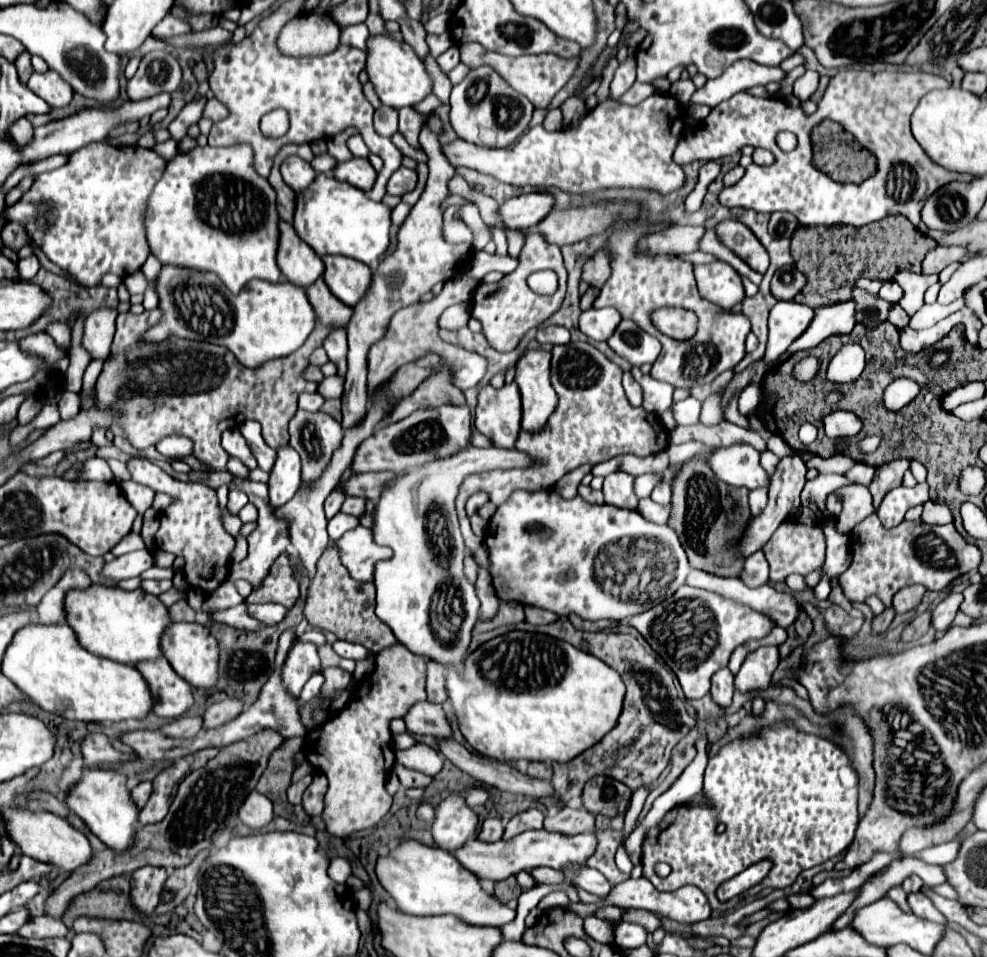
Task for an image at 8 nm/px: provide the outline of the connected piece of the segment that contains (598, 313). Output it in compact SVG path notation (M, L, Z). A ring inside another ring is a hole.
M589 308L579 318L579 330L587 334L593 340L607 340L617 324L621 322L621 316L615 308Z

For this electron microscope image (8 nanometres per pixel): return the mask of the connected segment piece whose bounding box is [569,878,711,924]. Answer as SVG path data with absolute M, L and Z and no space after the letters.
M627 878L623 884L615 886L609 894L609 898L605 902L598 903L578 903L570 905L569 908L574 912L577 912L583 919L595 914L599 907L603 906L631 906L631 908L643 908L643 910L649 910L653 914L657 914L659 918L667 918L667 920L675 920L679 924L695 924L695 922L703 922L711 916L711 908L709 908L709 902L705 898L705 894L695 888L695 886L686 885L679 890L673 890L673 892L659 892L655 886L649 884L649 880L631 880Z

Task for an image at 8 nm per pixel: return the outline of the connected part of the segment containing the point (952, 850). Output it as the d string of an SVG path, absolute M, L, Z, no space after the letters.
M953 840L953 842L945 842L941 846L927 848L919 856L921 856L921 860L925 860L929 864L941 864L941 866L945 866L945 864L949 864L949 862L953 862L957 858L959 848L961 848L961 842Z

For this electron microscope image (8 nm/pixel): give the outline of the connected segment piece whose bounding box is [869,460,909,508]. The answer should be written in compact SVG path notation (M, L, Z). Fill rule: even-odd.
M893 460L893 462L887 462L881 468L877 468L875 478L873 478L871 486L869 486L869 492L873 494L873 506L875 508L881 504L883 496L889 490L901 486L905 470L909 470L909 460Z

